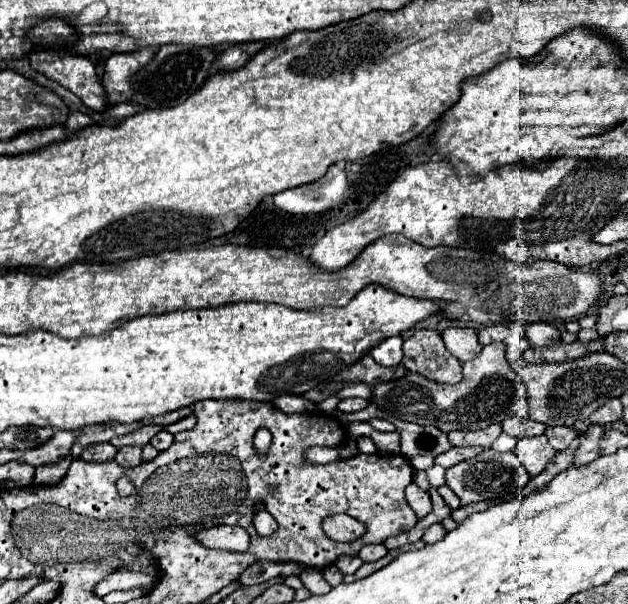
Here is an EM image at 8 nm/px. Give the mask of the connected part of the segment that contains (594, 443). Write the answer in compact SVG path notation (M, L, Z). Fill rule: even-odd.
M592 424L580 438L580 444L574 452L574 466L586 466L590 464L594 458L600 456L600 448L598 448L598 440L602 438L604 428L598 424Z

